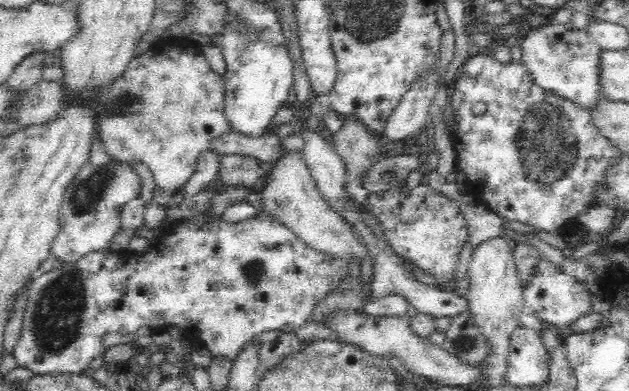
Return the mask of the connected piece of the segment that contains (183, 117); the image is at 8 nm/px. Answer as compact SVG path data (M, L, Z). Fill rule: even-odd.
M168 44L161 52L148 50L141 56L134 56L120 77L114 77L108 85L98 85L92 93L76 93L68 89L64 82L40 80L20 100L16 121L21 129L46 126L56 124L66 108L89 108L89 112L93 112L96 133L108 154L131 165L139 162L146 164L154 176L158 191L173 196L194 174L200 154L211 150L211 144L216 139L232 131L224 115L225 100L225 78L214 72L203 54L198 54L196 50L178 50L174 44Z

